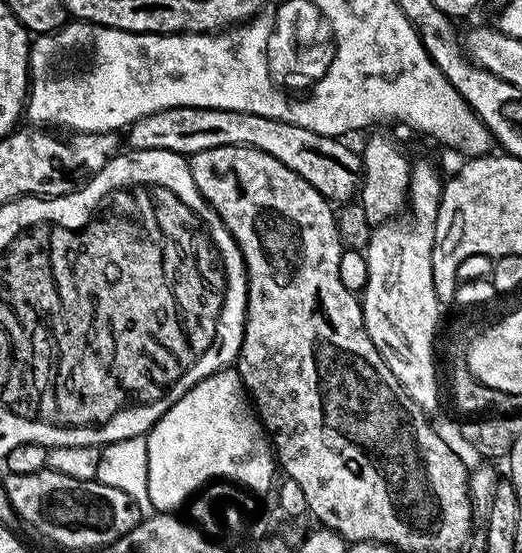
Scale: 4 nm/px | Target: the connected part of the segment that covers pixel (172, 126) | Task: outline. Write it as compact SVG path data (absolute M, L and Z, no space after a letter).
M171 107L163 111L155 111L146 117L140 117L132 125L128 126L129 141L127 137L127 145L130 150L142 149L143 151L171 151L172 153L180 153L182 155L192 155L199 151L211 151L211 147L251 147L263 151L267 155L271 155L271 159L279 159L279 163L283 163L283 167L291 167L291 171L295 171L295 175L299 175L303 179L307 179L307 183L311 183L311 187L315 187L315 191L319 191L333 203L345 203L350 199L358 196L361 182L363 180L363 166L361 164L360 152L355 148L348 149L344 145L345 141L336 137L328 137L327 135L316 134L304 127L299 127L295 123L283 123L279 119L267 119L267 115L251 115L251 111L227 111L226 109L212 109L211 107Z

